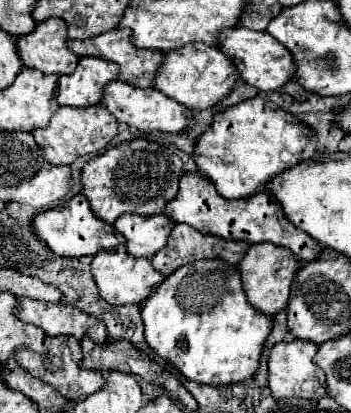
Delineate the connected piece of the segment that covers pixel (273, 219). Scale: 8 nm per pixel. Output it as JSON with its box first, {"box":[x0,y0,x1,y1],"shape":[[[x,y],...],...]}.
{"box":[164,171,322,263],"shape":[[[198,171],[182,175],[180,191],[178,191],[176,199],[172,199],[166,205],[164,213],[174,223],[186,223],[202,233],[210,233],[210,235],[216,235],[222,239],[238,239],[238,241],[246,241],[246,243],[270,241],[274,245],[282,245],[282,247],[290,249],[304,263],[316,261],[318,255],[322,253],[322,245],[318,245],[302,229],[294,227],[290,223],[290,219],[284,215],[280,203],[268,191],[250,195],[246,199],[224,199],[222,195],[218,195],[214,183],[206,175],[200,175]]]}

